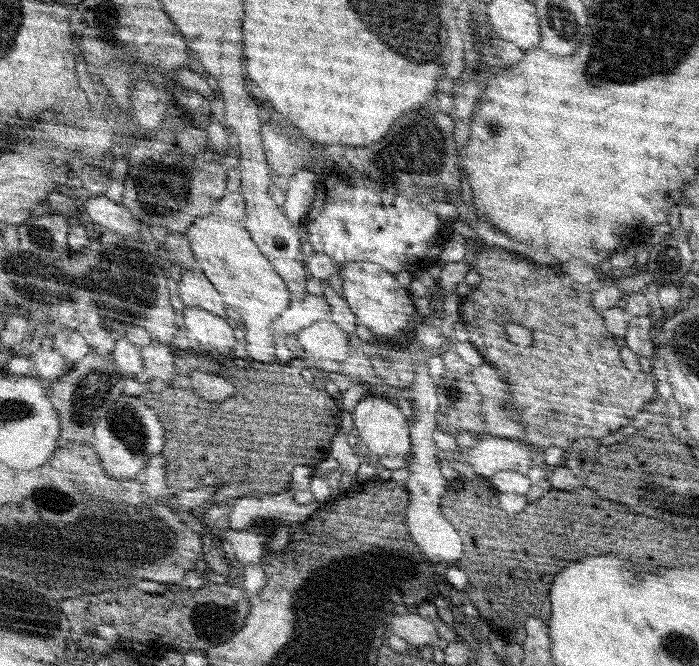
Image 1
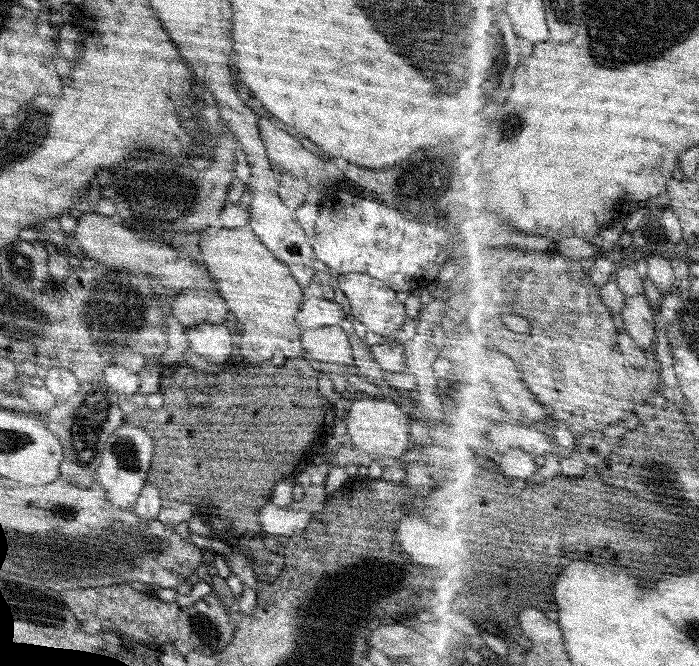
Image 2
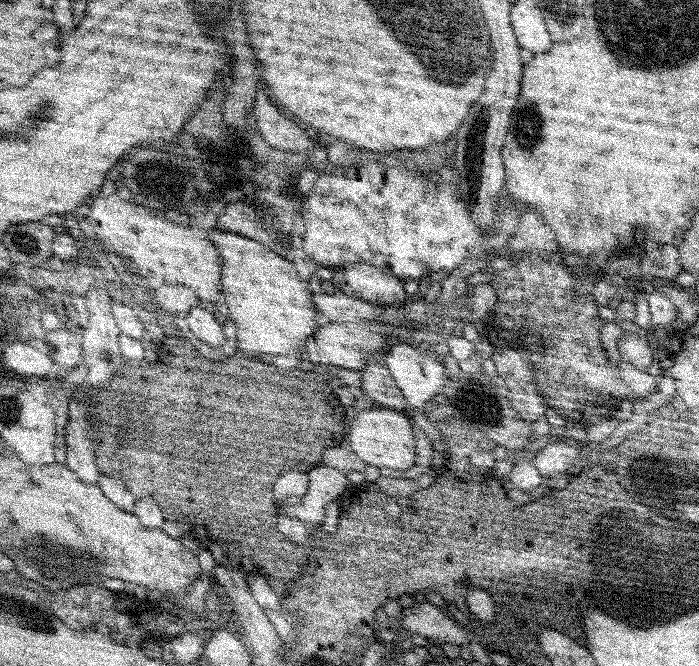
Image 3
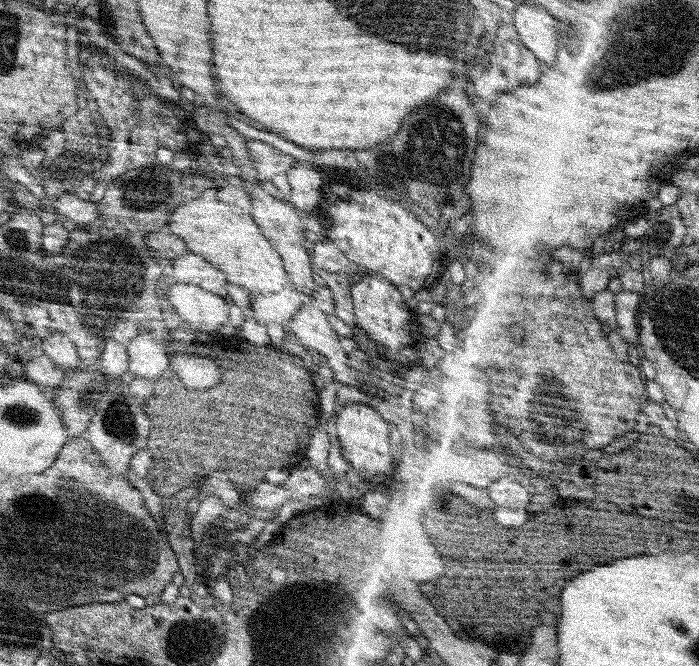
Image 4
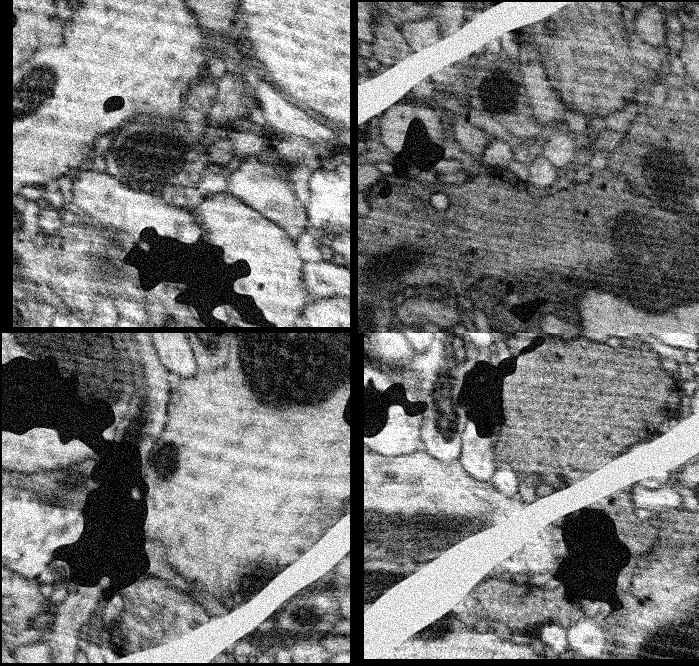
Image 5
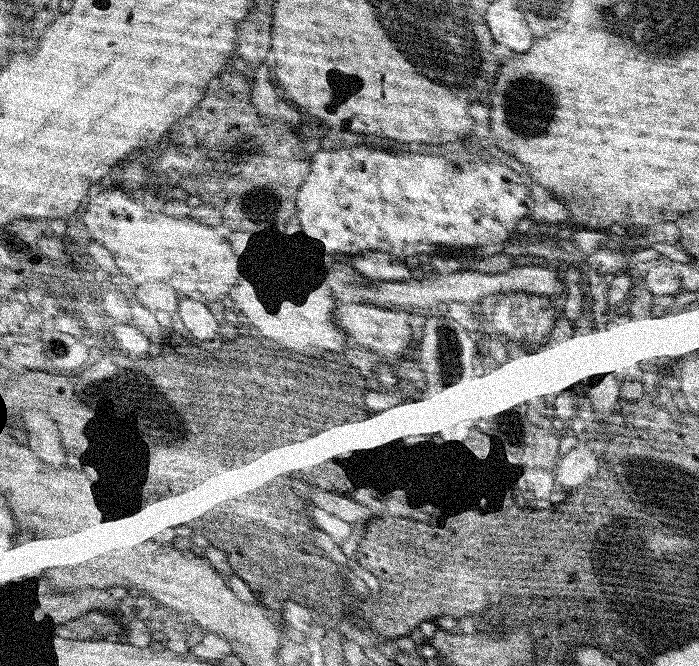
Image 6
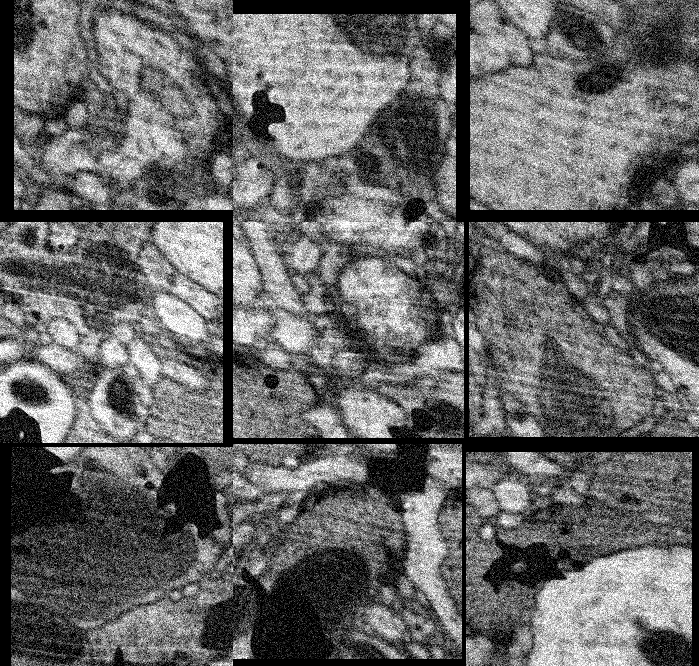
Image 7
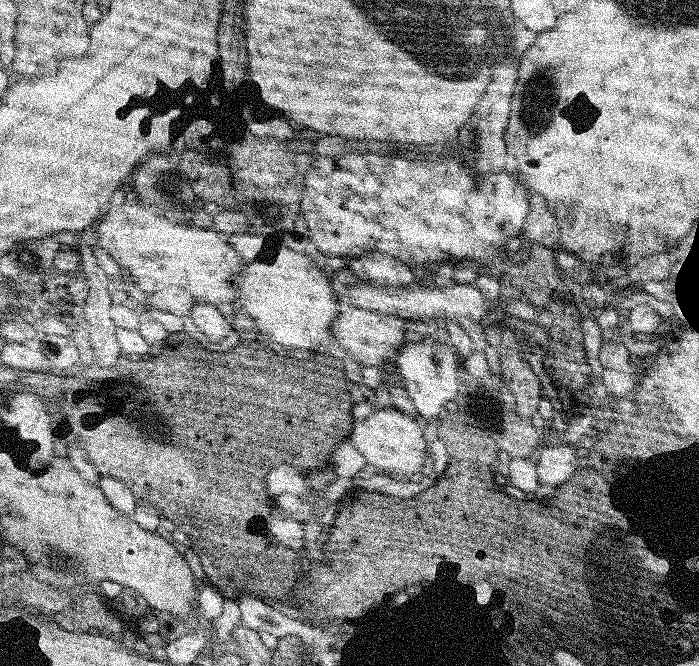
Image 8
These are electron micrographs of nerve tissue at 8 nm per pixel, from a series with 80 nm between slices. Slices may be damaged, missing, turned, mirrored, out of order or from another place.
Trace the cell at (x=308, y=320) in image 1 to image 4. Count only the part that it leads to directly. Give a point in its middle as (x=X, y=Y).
(x=274, y=308)

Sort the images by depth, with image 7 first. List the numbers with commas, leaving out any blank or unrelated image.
7, 4, 1, 2, 5, 3, 8, 6

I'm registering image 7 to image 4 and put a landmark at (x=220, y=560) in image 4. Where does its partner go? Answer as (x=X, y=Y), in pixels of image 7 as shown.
(x=247, y=533)

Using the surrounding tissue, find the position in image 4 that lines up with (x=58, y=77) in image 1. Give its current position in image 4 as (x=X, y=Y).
(x=56, y=83)

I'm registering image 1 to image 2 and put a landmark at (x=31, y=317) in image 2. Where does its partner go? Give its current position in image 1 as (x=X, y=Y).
(x=49, y=280)

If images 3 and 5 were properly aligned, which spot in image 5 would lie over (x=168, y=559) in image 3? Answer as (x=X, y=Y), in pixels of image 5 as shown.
(x=541, y=547)

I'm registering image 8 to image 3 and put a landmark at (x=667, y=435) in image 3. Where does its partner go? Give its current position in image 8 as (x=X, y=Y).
(x=645, y=435)

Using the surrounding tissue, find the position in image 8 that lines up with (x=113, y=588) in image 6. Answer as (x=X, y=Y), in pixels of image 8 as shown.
(x=104, y=580)

